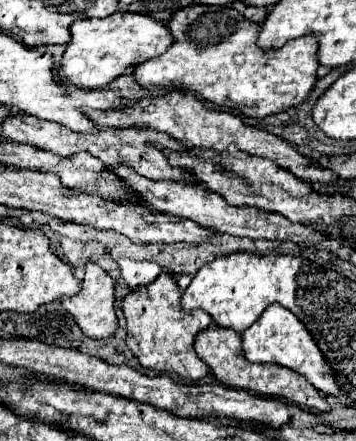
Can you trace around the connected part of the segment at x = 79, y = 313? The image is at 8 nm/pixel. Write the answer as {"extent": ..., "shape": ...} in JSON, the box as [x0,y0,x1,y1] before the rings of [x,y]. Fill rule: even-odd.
{"extent":[62,264,118,338],"shape":[[[86,264],[82,290],[62,302],[90,338],[110,338],[118,330],[114,312],[114,280],[98,264]]]}

